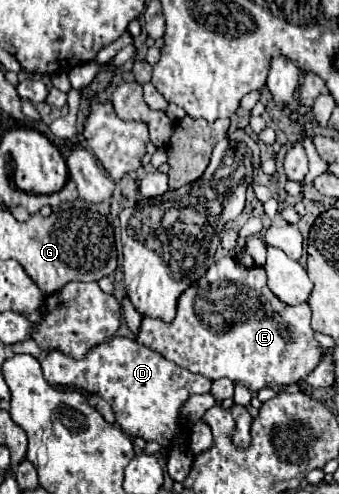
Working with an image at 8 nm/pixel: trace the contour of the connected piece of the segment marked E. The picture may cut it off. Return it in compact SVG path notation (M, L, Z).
M226 255L218 259L190 289L178 297L176 319L172 323L142 317L140 333L136 341L148 349L162 353L176 365L200 373L214 381L228 377L234 383L244 385L250 391L260 391L264 387L284 387L300 379L306 379L322 359L322 345L314 339L314 329L310 327L310 305L286 305L274 297L266 285L264 267L240 267L234 257Z

